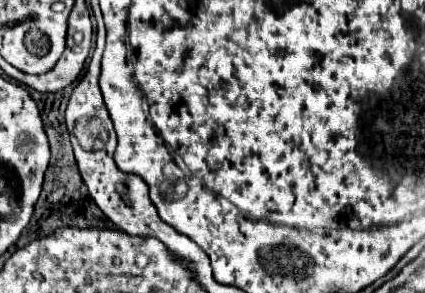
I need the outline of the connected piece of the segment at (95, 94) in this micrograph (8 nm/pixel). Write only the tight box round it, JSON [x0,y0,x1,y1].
[66,46,110,132]

